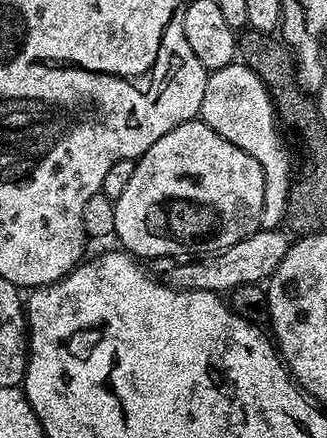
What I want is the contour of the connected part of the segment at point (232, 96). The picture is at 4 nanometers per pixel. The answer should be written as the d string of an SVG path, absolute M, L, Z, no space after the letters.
M240 61L232 62L207 76L199 118L226 141L252 156L260 165L265 181L260 229L277 230L285 222L292 167L290 171L290 153L282 139L283 132L279 127L278 116L267 87L246 64Z

